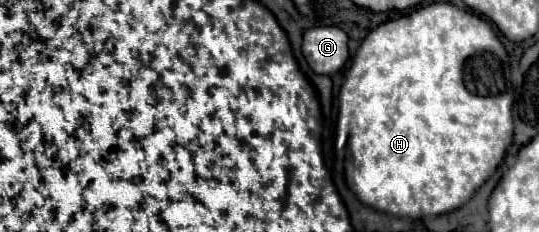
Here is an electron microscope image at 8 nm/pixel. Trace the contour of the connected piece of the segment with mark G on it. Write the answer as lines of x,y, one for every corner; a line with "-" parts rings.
313,27
303,35
301,47
309,67
319,75
341,71
350,59
348,36
339,27

